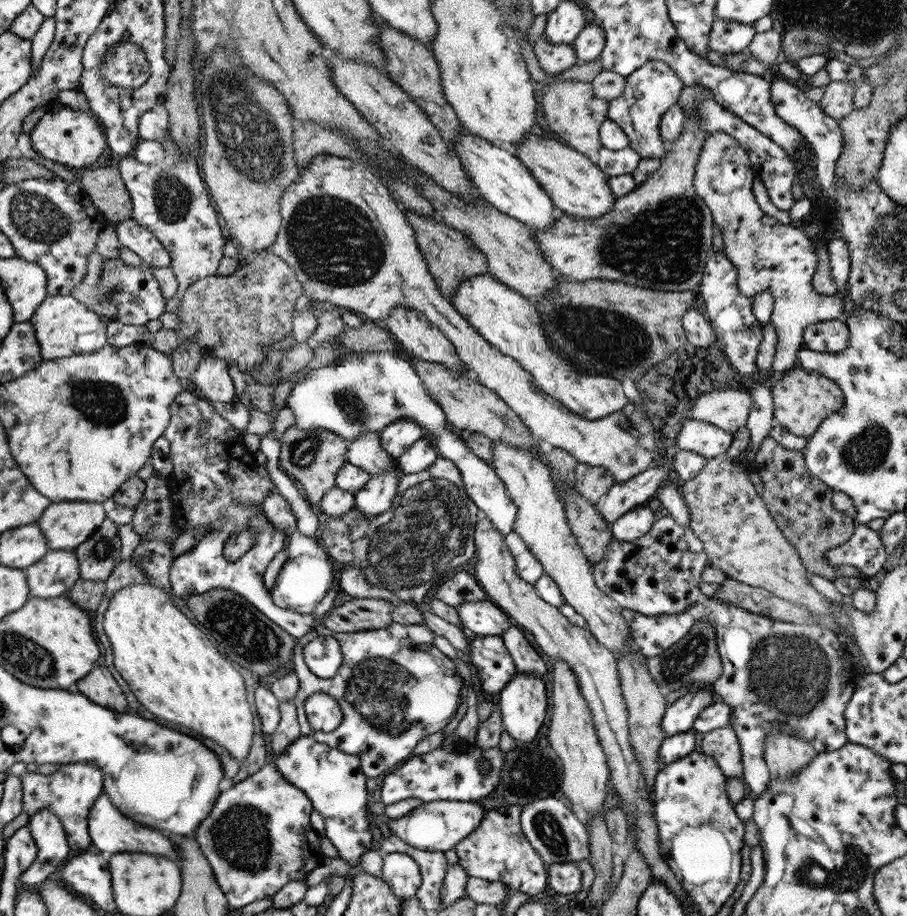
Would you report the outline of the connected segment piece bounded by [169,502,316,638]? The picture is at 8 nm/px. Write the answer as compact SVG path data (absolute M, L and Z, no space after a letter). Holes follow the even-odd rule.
M230 502L222 511L220 517L216 519L214 529L207 531L202 540L189 552L173 558L170 566L170 584L173 593L180 598L188 599L192 594L202 594L217 589L226 589L236 592L238 596L244 598L265 614L272 622L283 627L288 634L296 635L296 638L304 637L306 633L316 626L314 615L300 614L291 610L280 608L272 600L271 590L266 587L264 580L268 564L274 556L284 549L286 533L276 529L268 518L264 516L262 508L244 507L238 503ZM244 528L250 528L254 534L254 545L251 550L242 558L231 561L224 557L223 549L230 534L240 532Z

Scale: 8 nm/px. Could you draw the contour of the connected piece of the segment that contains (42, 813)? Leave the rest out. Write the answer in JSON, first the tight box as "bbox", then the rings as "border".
{"bbox":[19,810,70,887],"border":[[[38,810],[29,817],[27,825],[38,848],[38,855],[19,880],[26,887],[34,887],[58,872],[60,864],[70,856],[70,848],[62,820],[56,818],[56,814],[50,810]]]}

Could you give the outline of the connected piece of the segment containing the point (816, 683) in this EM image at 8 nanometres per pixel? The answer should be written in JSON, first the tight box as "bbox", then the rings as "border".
{"bbox":[620,597,859,797],"border":[[[710,597],[705,603],[694,603],[680,614],[662,614],[662,616],[644,616],[633,610],[620,609],[628,621],[630,633],[639,652],[648,657],[656,657],[690,632],[696,621],[710,621],[716,629],[716,643],[722,659],[722,676],[712,683],[716,691],[717,702],[724,702],[732,709],[732,728],[740,741],[744,780],[749,795],[758,797],[770,788],[771,773],[765,761],[764,742],[766,736],[774,730],[790,732],[792,736],[804,738],[814,746],[816,752],[832,752],[848,743],[845,733],[844,711],[856,688],[859,672],[851,654],[837,635],[820,625],[808,623],[789,623],[766,618],[752,611],[738,608],[734,604],[724,604],[718,598]]]}

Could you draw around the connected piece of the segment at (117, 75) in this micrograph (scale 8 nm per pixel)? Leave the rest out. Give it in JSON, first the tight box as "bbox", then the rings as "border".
{"bbox":[99,39,151,90],"border":[[[122,39],[110,45],[99,66],[106,86],[124,90],[140,89],[151,77],[151,63],[146,51],[132,39]]]}

